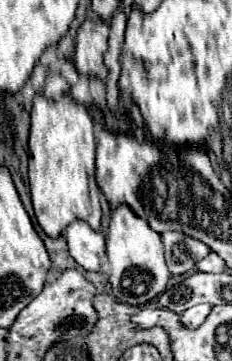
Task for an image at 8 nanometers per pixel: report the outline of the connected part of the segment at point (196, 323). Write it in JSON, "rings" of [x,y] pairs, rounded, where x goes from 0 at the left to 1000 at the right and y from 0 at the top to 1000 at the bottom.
{"rings":[[[845,845],[845,850],[819,850],[802,856],[793,867],[776,867],[776,895],[802,906],[802,911],[845,911],[879,895],[879,884],[897,878],[905,867],[905,845]]]}

